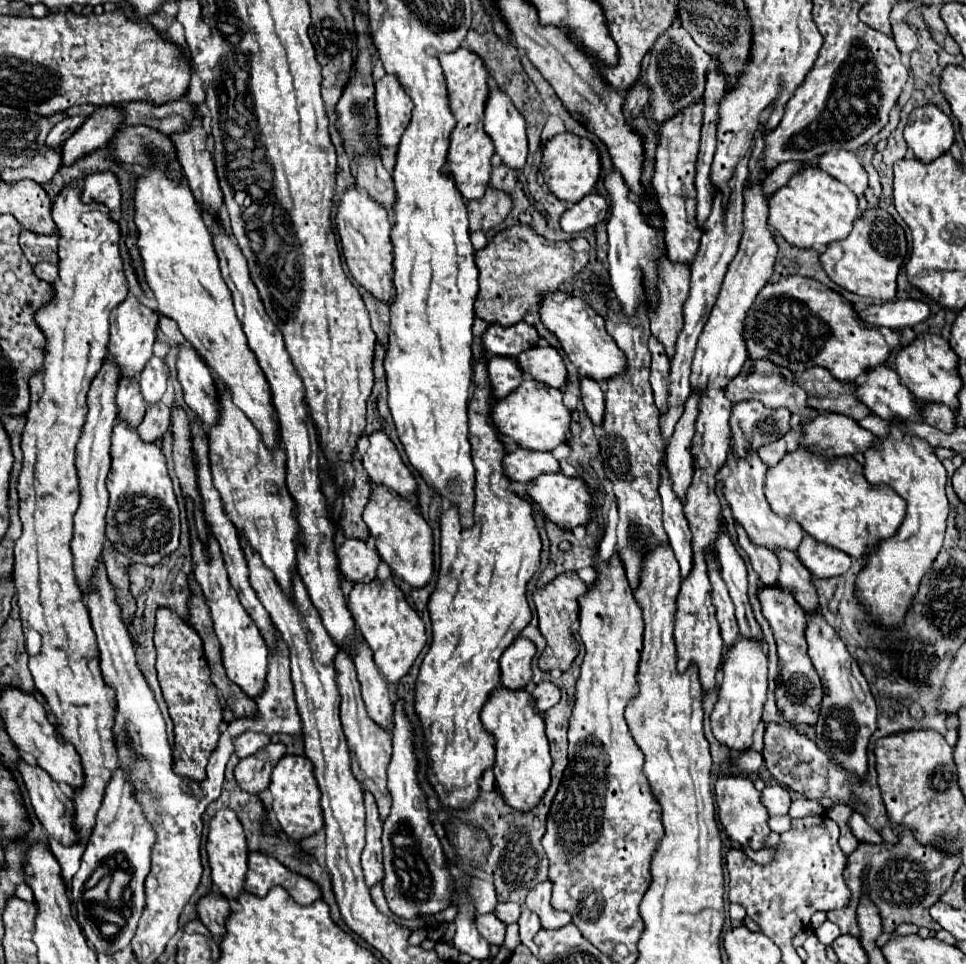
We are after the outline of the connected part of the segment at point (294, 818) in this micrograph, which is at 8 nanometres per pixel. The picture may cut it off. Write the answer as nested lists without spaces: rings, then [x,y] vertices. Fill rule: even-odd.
[[[286,755],[278,761],[278,765],[272,771],[272,781],[268,787],[274,795],[272,811],[276,815],[276,821],[282,829],[282,833],[294,841],[306,839],[320,831],[324,827],[322,821],[322,807],[320,807],[320,789],[314,781],[312,773],[312,761],[308,757],[300,755]]]

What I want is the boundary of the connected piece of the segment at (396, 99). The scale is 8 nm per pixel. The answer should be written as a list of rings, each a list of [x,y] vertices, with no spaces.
[[[386,75],[376,83],[376,113],[380,145],[398,147],[412,117],[412,99],[394,75]]]

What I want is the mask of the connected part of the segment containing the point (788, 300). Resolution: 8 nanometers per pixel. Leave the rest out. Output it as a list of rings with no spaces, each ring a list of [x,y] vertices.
[[[782,277],[778,283],[766,283],[746,313],[746,351],[750,359],[768,359],[792,373],[818,365],[834,373],[838,381],[854,381],[870,367],[886,363],[900,339],[892,329],[912,327],[928,317],[930,307],[916,299],[872,303],[856,315],[854,307],[826,285],[806,277]]]

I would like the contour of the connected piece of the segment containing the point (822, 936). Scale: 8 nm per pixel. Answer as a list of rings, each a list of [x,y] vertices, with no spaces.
[[[824,921],[824,923],[816,929],[816,937],[818,937],[818,941],[822,941],[826,947],[832,945],[832,941],[838,939],[840,935],[842,935],[842,933],[840,933],[838,925],[834,925],[832,921]]]

